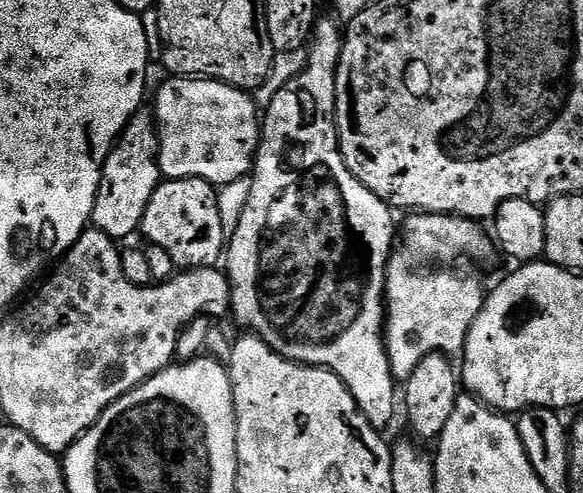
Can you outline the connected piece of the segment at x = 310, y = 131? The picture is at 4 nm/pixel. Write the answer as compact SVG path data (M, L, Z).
M321 17L314 27L308 50L308 66L270 104L262 114L262 129L260 131L260 148L256 151L254 169L251 171L252 187L248 190L248 203L236 222L236 231L231 231L230 241L226 246L226 273L232 287L231 313L236 313L238 321L244 325L245 331L258 335L267 346L274 348L286 360L301 362L303 366L323 366L325 370L334 371L344 382L344 386L354 396L360 406L360 411L366 416L368 423L376 430L387 431L392 417L398 414L398 382L392 376L388 363L388 350L384 346L384 320L386 307L384 304L384 275L390 261L392 250L392 214L387 202L382 201L370 188L362 185L346 168L340 151L340 141L336 135L336 66L340 62L340 47L342 45L341 27L336 27L330 19Z

